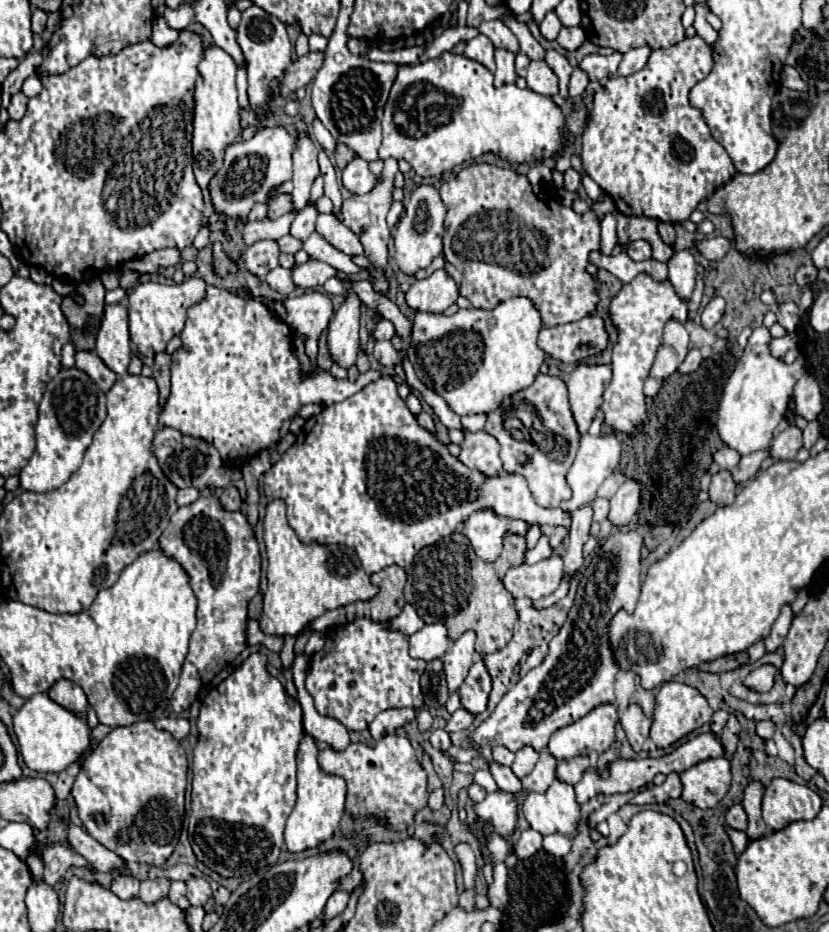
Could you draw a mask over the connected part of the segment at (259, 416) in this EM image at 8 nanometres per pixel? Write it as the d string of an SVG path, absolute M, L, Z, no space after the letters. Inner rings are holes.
M208 286L208 288L206 288L206 298L204 298L200 304L190 306L188 318L186 318L186 326L184 326L180 338L182 338L182 346L172 354L172 366L170 366L170 370L172 370L172 390L170 390L170 396L168 396L166 406L162 408L162 414L160 414L160 420L158 420L158 422L160 422L162 426L176 428L176 430L180 430L182 434L196 436L196 438L204 438L206 442L214 444L214 446L218 448L222 460L226 462L226 466L232 466L232 468L246 464L248 458L256 456L262 448L274 446L274 444L278 442L278 438L280 438L280 426L284 424L284 420L292 418L292 416L298 412L300 406L310 404L310 402L324 402L326 406L330 406L330 404L334 404L334 402L346 400L348 396L360 392L366 384L370 384L370 382L374 382L374 380L378 380L378 378L384 376L380 370L372 370L372 368L370 368L368 372L360 374L356 382L350 382L348 378L346 378L346 380L340 380L340 378L334 378L330 372L322 372L322 374L318 374L316 378L312 378L312 386L306 386L306 380L300 376L300 364L298 364L298 360L296 360L294 354L292 354L292 332L290 332L290 328L286 326L286 322L282 322L282 320L278 320L276 316L272 316L270 310L266 308L266 304L256 302L256 300L252 300L252 298L242 298L242 296L230 294L228 290L220 290L220 288L216 288L216 286Z

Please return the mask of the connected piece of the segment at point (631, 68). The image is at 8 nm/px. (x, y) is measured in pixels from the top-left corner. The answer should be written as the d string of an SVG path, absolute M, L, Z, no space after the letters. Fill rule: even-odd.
M640 46L640 48L634 48L634 50L626 52L624 54L624 60L618 66L618 74L620 76L630 76L630 74L642 70L646 66L650 54L652 54L652 48L650 46Z

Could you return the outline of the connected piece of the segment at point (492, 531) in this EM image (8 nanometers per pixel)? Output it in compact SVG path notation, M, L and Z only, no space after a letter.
M480 510L474 512L464 524L462 524L462 532L470 538L476 554L486 560L492 562L498 558L500 550L502 550L502 536L506 532L514 532L514 534L526 534L528 524L522 520L506 520L496 516L490 510Z

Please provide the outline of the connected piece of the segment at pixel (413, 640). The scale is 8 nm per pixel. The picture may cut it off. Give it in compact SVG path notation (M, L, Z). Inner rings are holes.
M426 624L422 630L414 632L410 636L410 656L420 658L420 660L436 660L442 658L444 652L450 646L450 638L446 632L446 626L438 624Z

